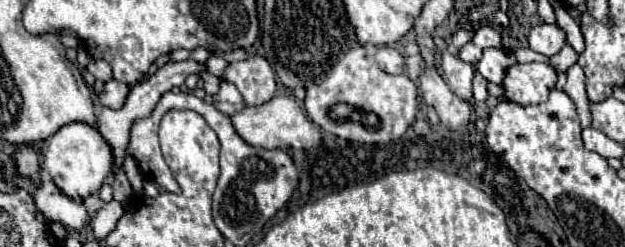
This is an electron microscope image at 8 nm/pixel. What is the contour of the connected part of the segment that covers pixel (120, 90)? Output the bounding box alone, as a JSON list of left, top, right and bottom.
[99,79,129,109]

